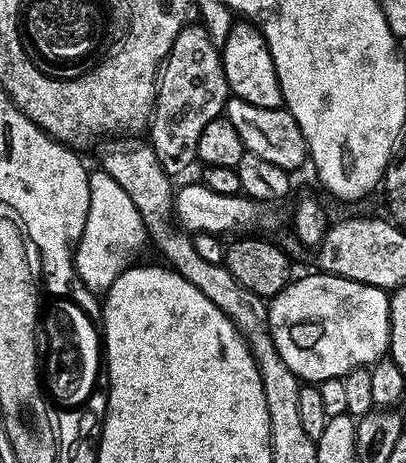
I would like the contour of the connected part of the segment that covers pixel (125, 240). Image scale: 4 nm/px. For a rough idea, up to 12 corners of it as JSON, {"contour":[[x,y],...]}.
{"contour":[[102,169],[91,175],[78,282],[110,291],[148,243],[132,198]]}

